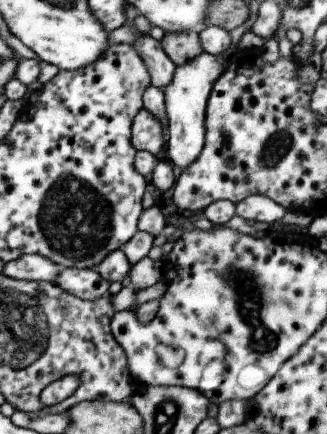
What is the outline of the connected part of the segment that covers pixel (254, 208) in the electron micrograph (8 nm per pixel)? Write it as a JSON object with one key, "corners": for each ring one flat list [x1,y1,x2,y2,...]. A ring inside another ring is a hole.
{"corners":[[249,195,234,206,235,215,257,223,277,222,285,212,282,206,261,195]]}

